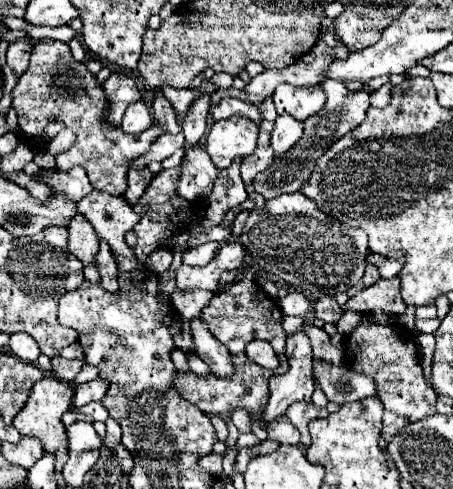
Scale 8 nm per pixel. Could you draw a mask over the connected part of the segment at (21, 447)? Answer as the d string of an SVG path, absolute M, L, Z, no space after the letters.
M24 436L18 444L2 442L2 454L8 462L18 464L28 470L36 460L40 460L40 456L44 456L44 448L42 448L40 440Z

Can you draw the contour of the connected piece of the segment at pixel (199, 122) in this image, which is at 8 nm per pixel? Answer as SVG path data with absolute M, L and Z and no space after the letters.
M202 96L202 98L196 98L194 104L190 106L188 114L186 114L186 120L184 120L184 134L186 134L186 146L184 150L190 150L190 148L196 148L202 140L202 136L206 134L206 118L210 114L210 96Z

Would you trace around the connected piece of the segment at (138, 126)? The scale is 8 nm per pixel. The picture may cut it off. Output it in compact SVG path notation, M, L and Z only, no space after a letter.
M138 100L126 108L126 114L122 118L124 132L140 134L150 126L152 126L152 114L150 114L150 108L144 104L144 100Z

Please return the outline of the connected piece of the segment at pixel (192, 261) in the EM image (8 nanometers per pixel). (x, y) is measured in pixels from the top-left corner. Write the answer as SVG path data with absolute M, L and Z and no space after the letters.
M206 242L206 244L198 246L198 248L186 250L182 260L184 260L184 264L190 264L190 266L204 266L216 256L218 248L220 248L220 242Z

